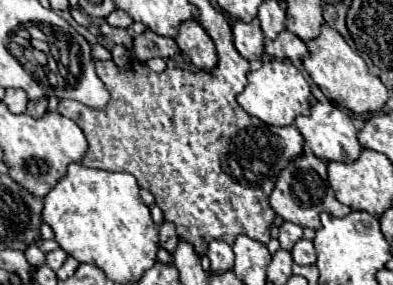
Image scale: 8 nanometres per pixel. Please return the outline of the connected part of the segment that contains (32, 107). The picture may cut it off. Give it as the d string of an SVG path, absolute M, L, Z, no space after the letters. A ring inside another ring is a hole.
M41 99L41 101L29 101L25 113L31 117L43 117L45 111L47 111L47 99Z

